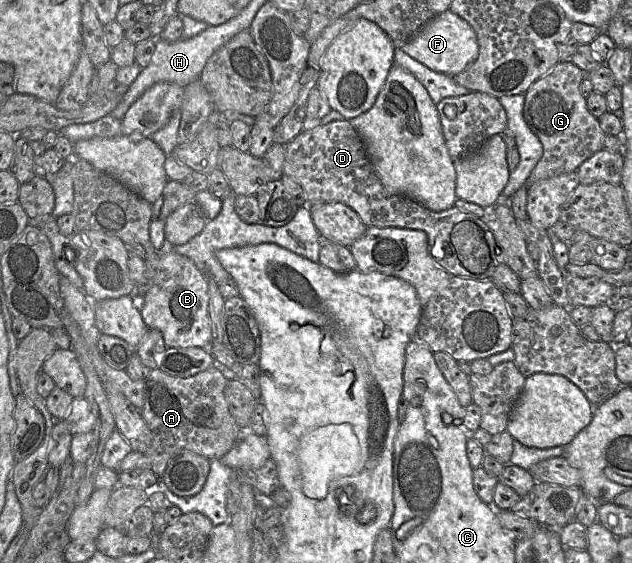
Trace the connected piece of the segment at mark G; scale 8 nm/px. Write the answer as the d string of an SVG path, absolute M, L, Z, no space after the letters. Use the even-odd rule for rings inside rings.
M571 61L559 62L525 92L523 117L543 146L543 155L524 184L527 189L539 181L577 171L583 162L604 149L606 134L600 126L599 119L589 112L586 99L580 93L580 85L585 77L587 74Z

